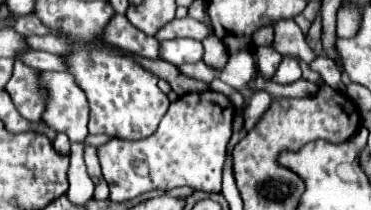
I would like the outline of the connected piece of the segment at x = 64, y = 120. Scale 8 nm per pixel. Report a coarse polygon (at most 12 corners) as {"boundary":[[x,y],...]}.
{"boundary":[[39,70],[45,124],[87,138],[89,106],[67,72]]}

